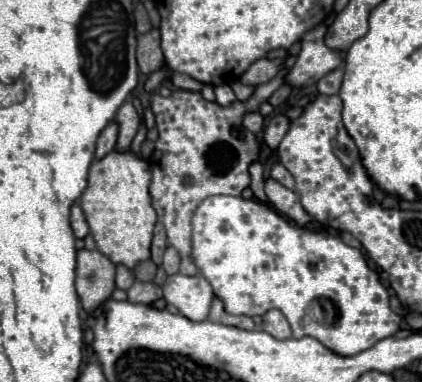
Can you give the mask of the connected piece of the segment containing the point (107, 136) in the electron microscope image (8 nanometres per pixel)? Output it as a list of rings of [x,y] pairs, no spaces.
[[[110,121],[96,141],[96,159],[110,153],[116,147],[116,139],[118,139],[118,123]]]

